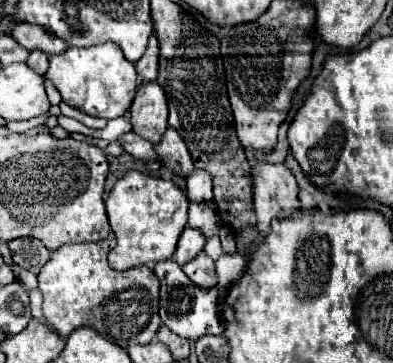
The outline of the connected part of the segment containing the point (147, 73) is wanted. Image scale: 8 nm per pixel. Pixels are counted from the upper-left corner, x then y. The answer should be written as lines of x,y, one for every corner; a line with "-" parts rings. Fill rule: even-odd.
152,35
148,39
146,53
136,63
136,71
146,81
154,81
156,79
156,71
158,71
158,41
156,41
156,35

